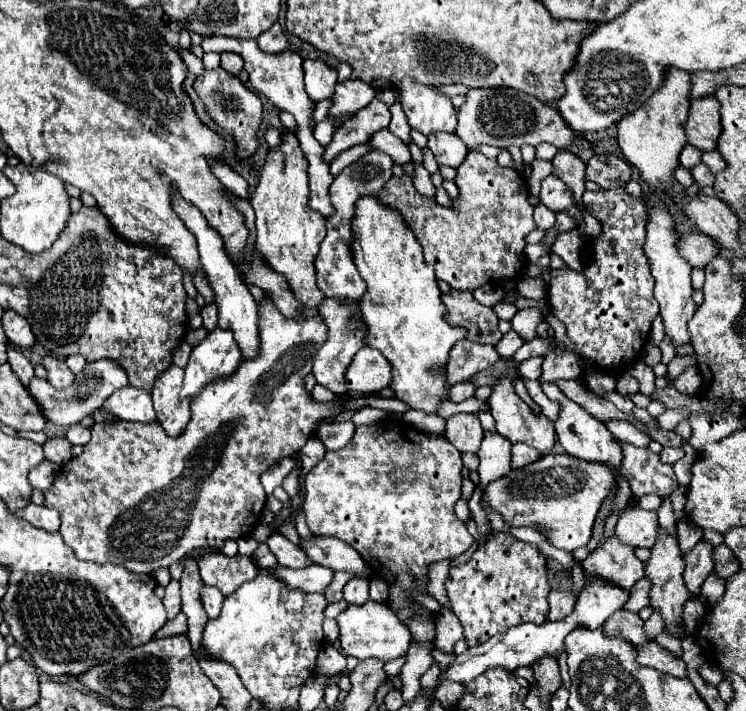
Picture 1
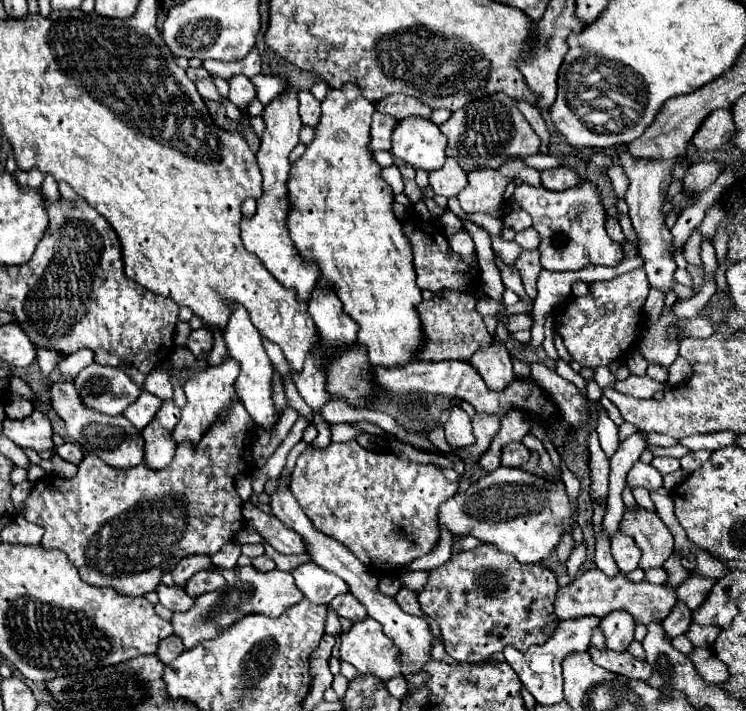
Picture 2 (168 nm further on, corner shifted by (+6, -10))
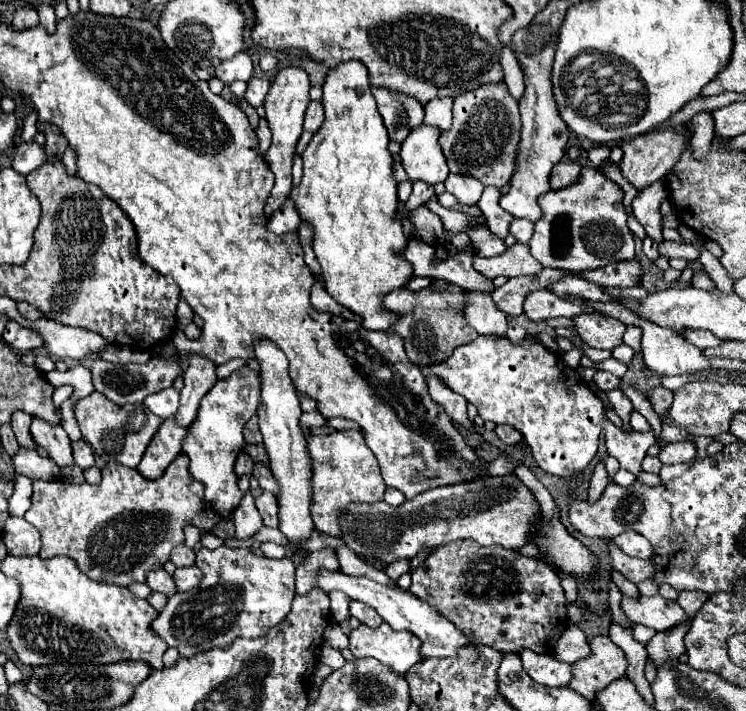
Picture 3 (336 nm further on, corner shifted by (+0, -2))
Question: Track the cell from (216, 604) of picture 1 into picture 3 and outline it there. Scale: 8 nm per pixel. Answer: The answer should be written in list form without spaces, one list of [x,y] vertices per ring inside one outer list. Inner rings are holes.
[[[158,569],[158,571],[150,571],[150,575],[146,577],[146,583],[158,591],[158,593],[164,593],[166,597],[172,597],[176,595],[176,583],[172,579],[172,575],[168,575],[164,569]]]

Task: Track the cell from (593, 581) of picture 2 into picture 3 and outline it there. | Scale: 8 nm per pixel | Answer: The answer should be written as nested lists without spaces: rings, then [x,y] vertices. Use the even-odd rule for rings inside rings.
[[[660,593],[652,597],[622,595],[620,607],[632,623],[640,623],[656,631],[666,631],[688,619],[688,615],[682,611],[682,607],[678,607],[676,601],[664,599]]]

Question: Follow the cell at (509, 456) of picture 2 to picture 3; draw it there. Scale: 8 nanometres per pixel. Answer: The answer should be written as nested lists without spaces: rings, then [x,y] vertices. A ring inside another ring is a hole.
[[[498,425],[496,427],[496,435],[506,443],[506,445],[518,445],[524,441],[522,433],[510,425]]]

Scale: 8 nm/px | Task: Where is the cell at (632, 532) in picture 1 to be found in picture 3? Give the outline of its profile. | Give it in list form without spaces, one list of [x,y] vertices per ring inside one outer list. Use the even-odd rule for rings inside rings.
[[[624,531],[624,533],[616,535],[614,541],[616,541],[616,545],[618,545],[626,555],[630,555],[630,557],[648,559],[648,557],[652,557],[652,553],[654,553],[650,541],[648,541],[646,537],[642,537],[640,533],[636,533],[636,531]]]

